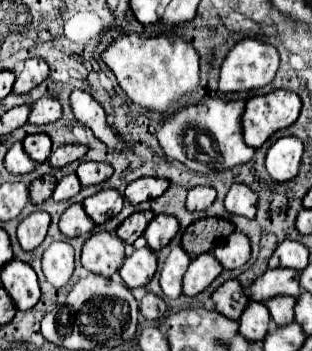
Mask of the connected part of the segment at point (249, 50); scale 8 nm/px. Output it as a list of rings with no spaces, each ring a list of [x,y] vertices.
[[[243,38],[237,42],[221,64],[219,90],[245,92],[267,86],[279,68],[279,54],[275,46],[257,38]]]

